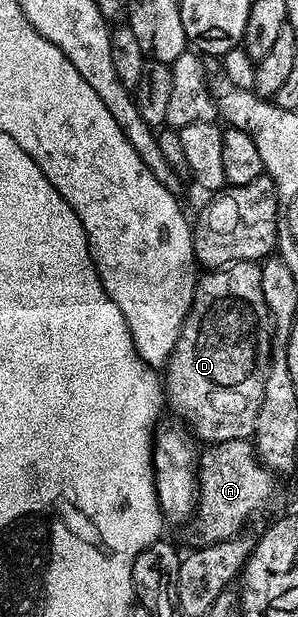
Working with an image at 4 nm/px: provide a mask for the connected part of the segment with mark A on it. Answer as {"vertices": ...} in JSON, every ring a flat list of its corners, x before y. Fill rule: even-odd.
{"vertices":[[249,440,219,441,206,447,196,465,198,495,196,517,207,525,206,533,211,542,230,541,270,501,274,493,275,474,258,459]]}

